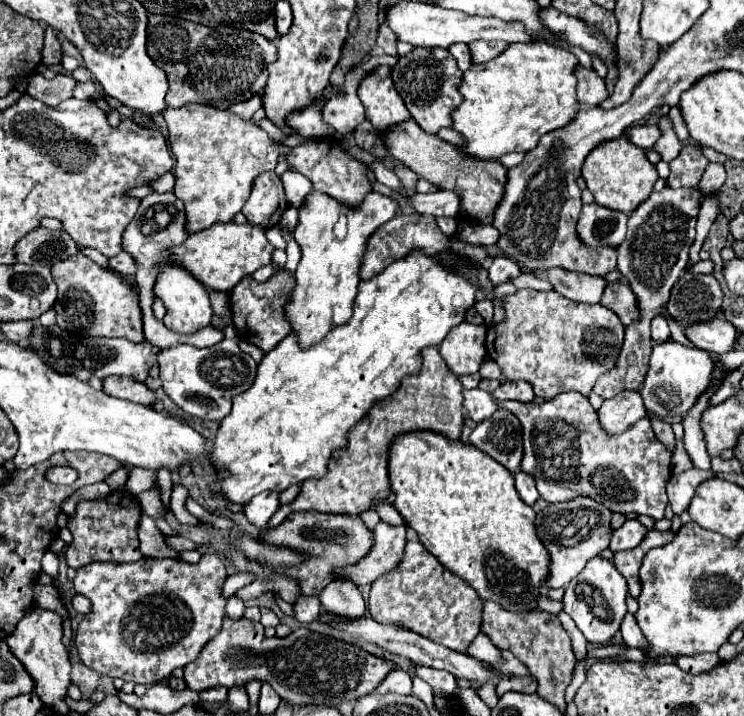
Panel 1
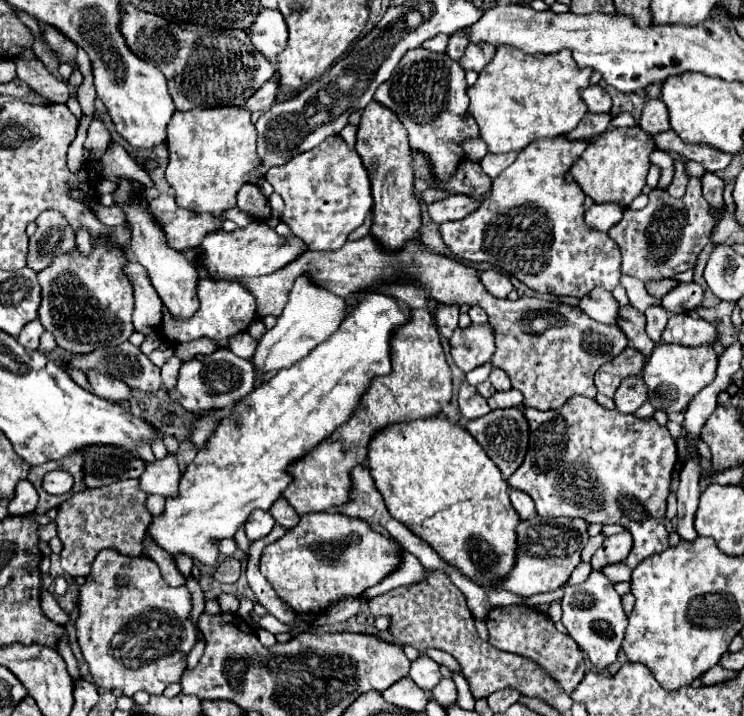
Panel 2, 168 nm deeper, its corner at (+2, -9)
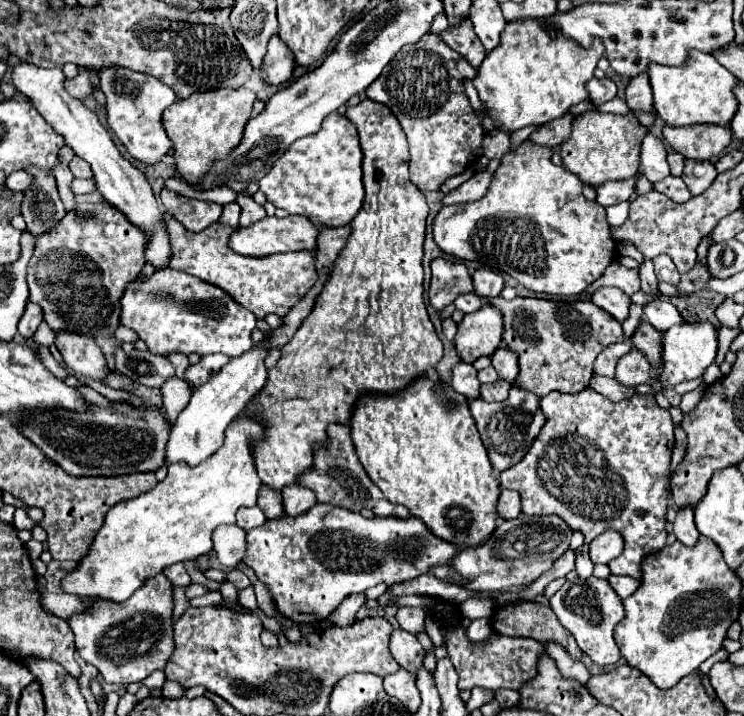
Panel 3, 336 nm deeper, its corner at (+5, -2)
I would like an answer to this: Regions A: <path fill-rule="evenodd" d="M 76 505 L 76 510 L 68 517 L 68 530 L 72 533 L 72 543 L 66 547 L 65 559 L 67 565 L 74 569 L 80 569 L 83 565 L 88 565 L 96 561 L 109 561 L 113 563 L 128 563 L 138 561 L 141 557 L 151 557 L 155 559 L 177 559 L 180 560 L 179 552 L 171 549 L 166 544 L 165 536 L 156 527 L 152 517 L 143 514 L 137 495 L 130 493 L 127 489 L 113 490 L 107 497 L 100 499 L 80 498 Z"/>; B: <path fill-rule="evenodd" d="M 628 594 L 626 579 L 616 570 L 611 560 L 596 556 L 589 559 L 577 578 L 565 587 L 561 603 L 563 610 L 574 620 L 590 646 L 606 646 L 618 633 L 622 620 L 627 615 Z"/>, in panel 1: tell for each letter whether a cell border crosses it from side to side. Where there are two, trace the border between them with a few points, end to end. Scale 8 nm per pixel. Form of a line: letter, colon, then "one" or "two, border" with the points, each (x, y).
A: two, border (143, 514), (137, 529), (142, 555)
B: one

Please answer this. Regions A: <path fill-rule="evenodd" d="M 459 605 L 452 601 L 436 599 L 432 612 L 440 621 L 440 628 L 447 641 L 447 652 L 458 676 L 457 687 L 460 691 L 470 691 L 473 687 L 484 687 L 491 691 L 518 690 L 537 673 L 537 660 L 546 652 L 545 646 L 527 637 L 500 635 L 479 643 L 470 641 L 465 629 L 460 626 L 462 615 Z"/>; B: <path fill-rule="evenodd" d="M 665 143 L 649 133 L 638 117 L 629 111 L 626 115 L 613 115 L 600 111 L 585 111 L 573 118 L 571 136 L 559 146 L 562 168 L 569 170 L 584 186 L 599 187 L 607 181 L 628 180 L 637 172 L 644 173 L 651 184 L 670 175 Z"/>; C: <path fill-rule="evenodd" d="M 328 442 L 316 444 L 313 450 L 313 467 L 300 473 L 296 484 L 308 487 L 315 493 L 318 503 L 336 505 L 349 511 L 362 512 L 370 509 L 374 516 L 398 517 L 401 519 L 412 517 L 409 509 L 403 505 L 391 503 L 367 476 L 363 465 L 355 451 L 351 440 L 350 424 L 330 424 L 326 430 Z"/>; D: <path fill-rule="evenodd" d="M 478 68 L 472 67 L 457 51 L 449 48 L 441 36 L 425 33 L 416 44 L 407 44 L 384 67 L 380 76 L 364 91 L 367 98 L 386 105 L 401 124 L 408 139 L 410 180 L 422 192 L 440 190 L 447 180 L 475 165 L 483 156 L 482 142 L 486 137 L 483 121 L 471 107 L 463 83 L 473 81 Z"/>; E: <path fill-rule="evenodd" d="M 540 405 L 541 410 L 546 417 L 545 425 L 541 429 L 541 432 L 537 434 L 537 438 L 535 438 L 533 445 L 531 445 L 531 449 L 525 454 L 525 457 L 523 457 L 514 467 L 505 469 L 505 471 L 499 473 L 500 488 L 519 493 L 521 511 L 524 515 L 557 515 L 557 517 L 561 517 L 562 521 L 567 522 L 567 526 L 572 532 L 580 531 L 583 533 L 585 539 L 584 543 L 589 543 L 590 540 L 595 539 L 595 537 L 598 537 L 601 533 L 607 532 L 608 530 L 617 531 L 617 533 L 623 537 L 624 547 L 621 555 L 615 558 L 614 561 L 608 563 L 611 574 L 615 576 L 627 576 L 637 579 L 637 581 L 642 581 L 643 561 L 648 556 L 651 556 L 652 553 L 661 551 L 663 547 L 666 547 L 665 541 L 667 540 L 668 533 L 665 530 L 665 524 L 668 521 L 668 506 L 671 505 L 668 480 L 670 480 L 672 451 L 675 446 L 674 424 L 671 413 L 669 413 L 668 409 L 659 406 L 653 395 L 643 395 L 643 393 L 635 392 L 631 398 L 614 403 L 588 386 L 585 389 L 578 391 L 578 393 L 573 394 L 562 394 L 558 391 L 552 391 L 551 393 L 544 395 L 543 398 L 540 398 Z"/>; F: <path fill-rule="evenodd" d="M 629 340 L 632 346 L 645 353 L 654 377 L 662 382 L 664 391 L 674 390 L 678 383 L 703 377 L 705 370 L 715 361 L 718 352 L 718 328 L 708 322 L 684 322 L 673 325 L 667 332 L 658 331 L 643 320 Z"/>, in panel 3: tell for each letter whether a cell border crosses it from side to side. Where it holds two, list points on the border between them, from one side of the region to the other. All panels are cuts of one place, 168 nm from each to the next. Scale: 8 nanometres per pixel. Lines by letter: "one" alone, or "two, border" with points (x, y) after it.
A: one
B: two, border (649, 133), (640, 143), (640, 171)
C: one
D: one
E: one
F: two, border (664, 332), (661, 340), (661, 368), (654, 373)

